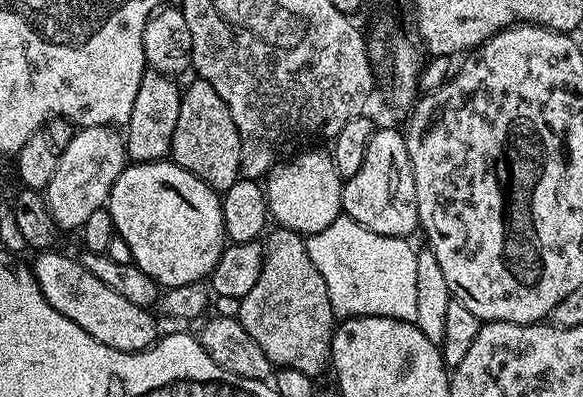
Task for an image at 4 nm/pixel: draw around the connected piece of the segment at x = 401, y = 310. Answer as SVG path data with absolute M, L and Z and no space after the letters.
M344 214L337 216L335 222L327 226L327 230L311 234L305 245L311 254L311 262L315 262L315 270L319 270L319 274L323 274L323 282L327 282L327 298L331 298L334 317L382 316L412 322L417 309L415 264L418 249L412 248L409 243L404 236L375 234L375 230L367 230L367 226Z

